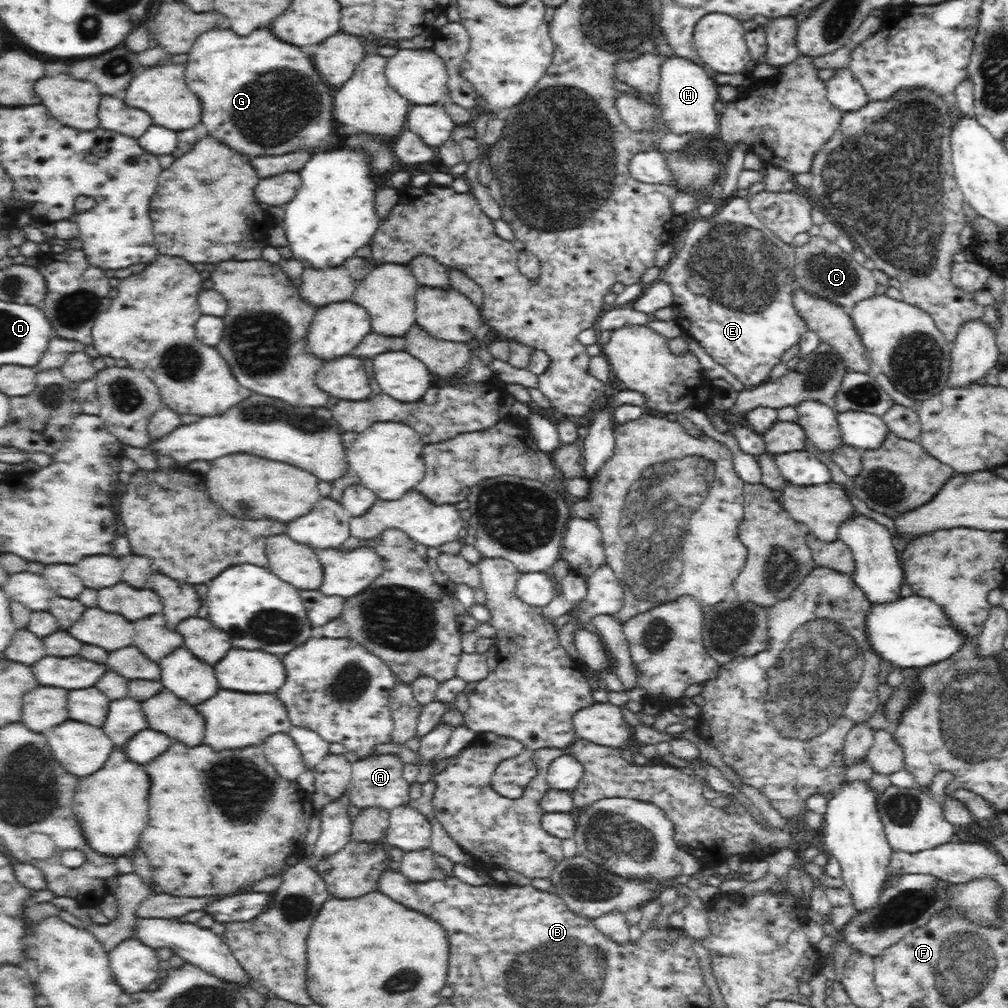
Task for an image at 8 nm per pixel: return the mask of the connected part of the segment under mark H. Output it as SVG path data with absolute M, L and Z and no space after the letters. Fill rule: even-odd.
M667 56L663 59L659 68L658 96L662 112L665 119L673 127L673 132L683 133L702 133L704 139L713 138L720 132L719 117L714 111L714 102L718 96L713 75L704 65L697 61L690 60L689 57Z

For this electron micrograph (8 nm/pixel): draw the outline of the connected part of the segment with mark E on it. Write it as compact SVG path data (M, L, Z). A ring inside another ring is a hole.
M742 198L729 199L718 214L708 218L696 216L686 225L680 241L659 278L670 287L676 324L742 384L751 387L770 381L769 372L780 364L782 354L810 329L794 305L798 289L793 282L794 272L798 272L796 250L770 231Z

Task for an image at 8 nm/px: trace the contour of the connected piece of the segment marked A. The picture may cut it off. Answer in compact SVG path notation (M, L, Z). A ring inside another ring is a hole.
M379 754L356 760L352 764L352 781L346 794L348 804L360 810L378 809L390 812L406 806L411 801L408 796L409 784L403 778L402 761L396 754Z

